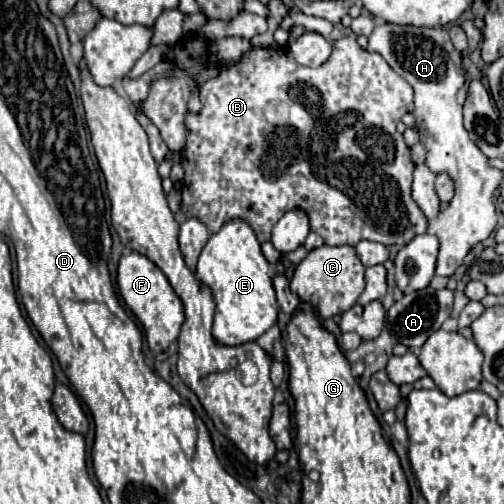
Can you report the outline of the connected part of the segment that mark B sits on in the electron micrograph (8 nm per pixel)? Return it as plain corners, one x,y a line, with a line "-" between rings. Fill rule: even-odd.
341,37
339,41
335,41
331,57
327,59
327,63
323,63
317,69
299,65
289,53
289,49
253,47
241,57
239,63
221,71
215,79
209,79
199,89
199,97
203,103
203,111
199,115
187,113
187,143
185,143
185,149
181,151
181,165
185,169
185,179
183,179
183,189
181,189
183,191
181,209
187,217
195,217
201,223
205,223
211,233
217,233
223,223
235,217
241,217
253,227
259,243
267,243
271,239
273,225
281,219
281,213
287,213
289,209
303,209
309,215
311,229
319,233
327,245
355,245
361,239
377,241
383,245
407,245
413,237
425,233
427,217
421,213
417,203
411,199
411,173
413,173
411,153
403,141
403,135
397,133
395,129
399,117
413,111
413,89
405,79
401,79
385,63
385,59
379,53
369,53
361,49
353,37
-
331,121
337,121
337,129
331,127

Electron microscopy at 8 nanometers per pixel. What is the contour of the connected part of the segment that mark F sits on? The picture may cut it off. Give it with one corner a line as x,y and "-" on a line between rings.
131,251
131,253
125,253
119,261
117,285
119,285
119,293
125,299
127,307
143,323
149,349
153,353
167,351
179,337
181,325
185,321
185,309
177,293
173,291
171,283
163,275
163,271
153,261
149,261
145,255

